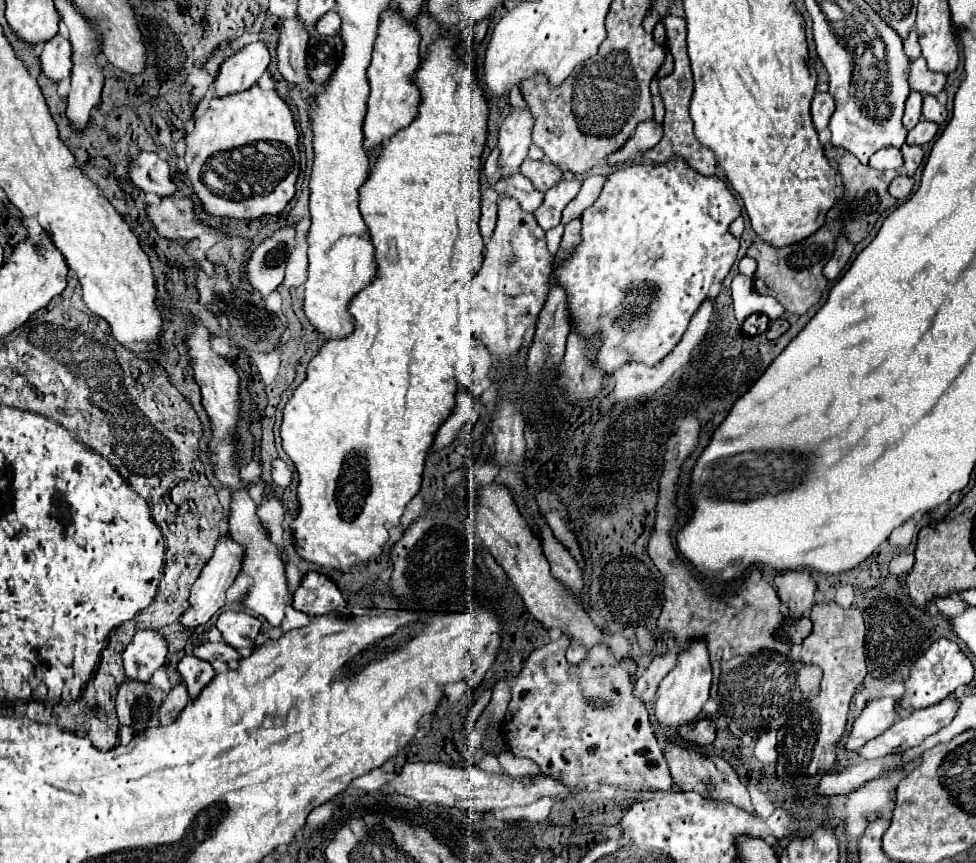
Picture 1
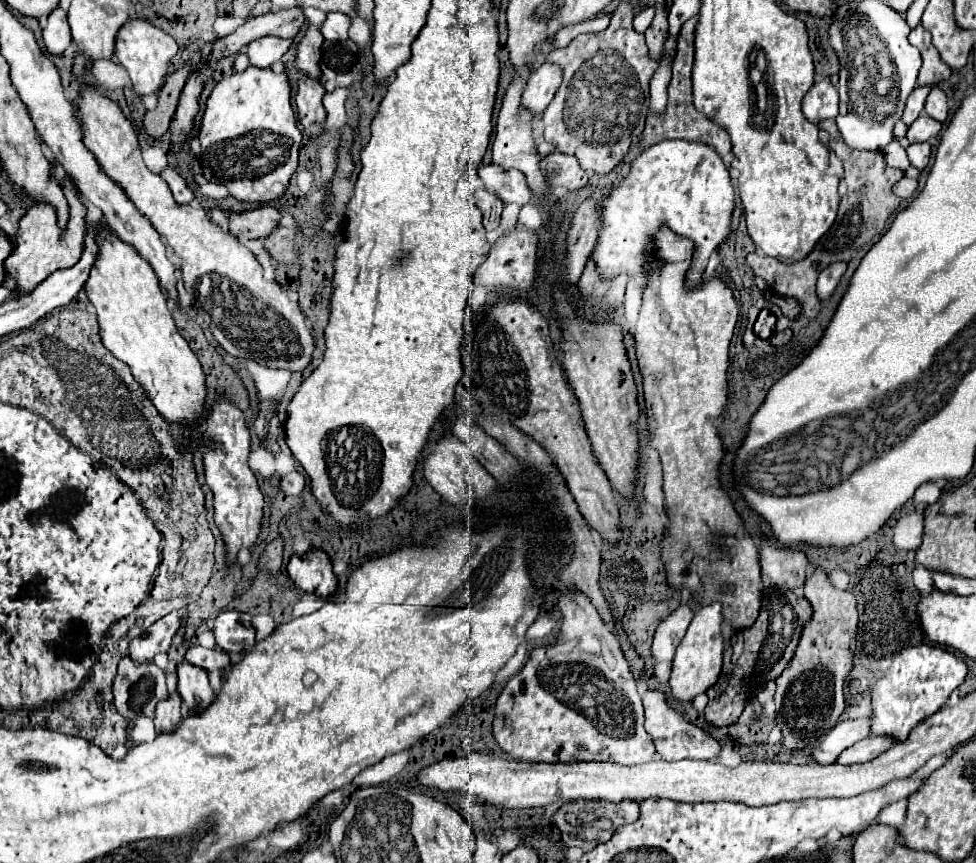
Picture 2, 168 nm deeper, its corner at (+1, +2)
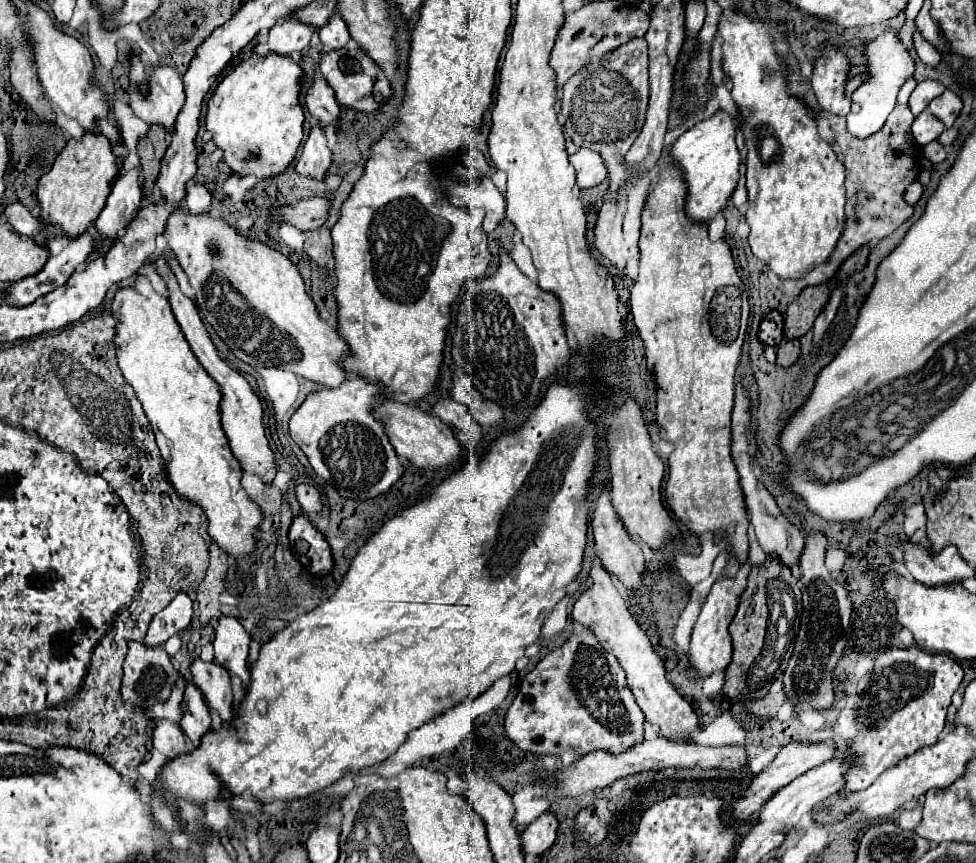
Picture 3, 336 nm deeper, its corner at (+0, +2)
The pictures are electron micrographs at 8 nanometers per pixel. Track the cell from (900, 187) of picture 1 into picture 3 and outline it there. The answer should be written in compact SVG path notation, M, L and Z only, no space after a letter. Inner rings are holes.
M916 181L916 183L912 183L908 189L906 189L906 193L904 193L904 199L910 203L910 205L916 205L918 201L920 201L920 197L922 197L922 185Z

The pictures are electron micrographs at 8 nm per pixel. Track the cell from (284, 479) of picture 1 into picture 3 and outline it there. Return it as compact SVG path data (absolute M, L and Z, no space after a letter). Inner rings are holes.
M298 485L296 495L298 495L298 501L300 501L304 513L320 513L322 511L322 497L320 497L316 487Z

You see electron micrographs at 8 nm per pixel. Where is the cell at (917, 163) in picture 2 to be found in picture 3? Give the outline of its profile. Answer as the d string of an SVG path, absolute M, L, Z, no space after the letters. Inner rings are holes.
M940 141L928 143L928 145L924 147L924 155L926 155L926 159L930 159L932 163L942 163L942 161L946 159L946 151L944 151L944 147L940 145Z

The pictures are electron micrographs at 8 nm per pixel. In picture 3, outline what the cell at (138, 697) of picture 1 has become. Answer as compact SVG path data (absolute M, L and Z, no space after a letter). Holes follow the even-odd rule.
M140 641L128 643L128 653L124 659L124 679L122 679L122 701L136 707L152 707L158 701L166 701L172 685L178 679L178 671L172 667L168 653L162 647L148 647Z

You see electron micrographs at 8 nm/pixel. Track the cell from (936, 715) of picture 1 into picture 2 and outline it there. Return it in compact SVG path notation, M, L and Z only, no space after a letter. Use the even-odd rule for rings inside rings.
M871 735L855 745L851 745L849 749L845 749L839 757L837 757L837 763L843 763L843 765L853 765L853 763L865 763L865 761L871 761L875 759L879 753L887 751L891 745L895 745L895 741L887 735Z

